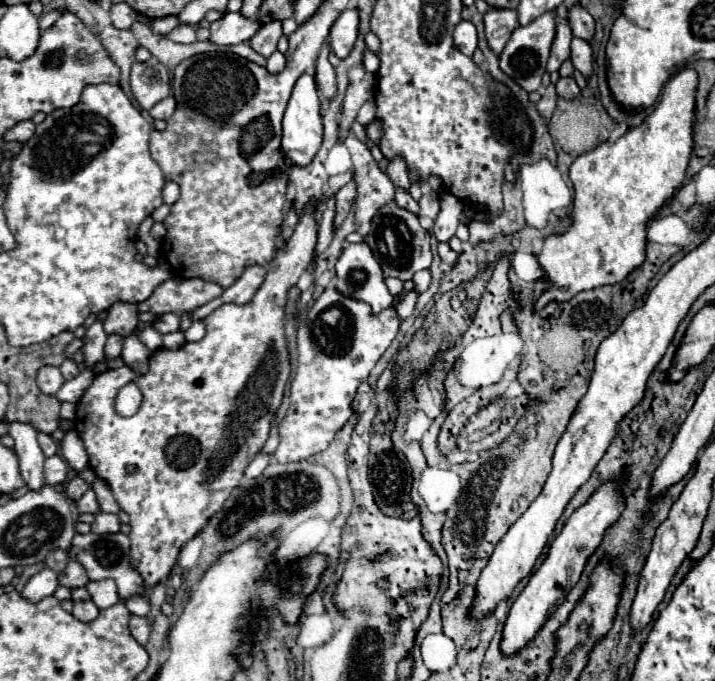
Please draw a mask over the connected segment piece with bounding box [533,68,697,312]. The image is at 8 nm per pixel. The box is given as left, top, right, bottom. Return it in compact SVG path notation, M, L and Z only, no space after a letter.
M685 68L683 72L679 72L675 78L667 82L661 100L655 106L655 112L651 112L641 126L631 128L613 146L603 142L595 150L575 158L575 162L569 168L569 178L575 188L571 226L563 234L547 236L541 252L537 252L537 260L541 268L545 268L545 280L551 284L551 288L547 288L535 300L533 304L535 312L545 308L553 300L565 302L583 290L617 284L633 268L645 262L647 222L657 212L657 208L661 208L681 186L691 158L691 148L693 148L691 124L695 120L695 90L697 90L697 74L695 70Z

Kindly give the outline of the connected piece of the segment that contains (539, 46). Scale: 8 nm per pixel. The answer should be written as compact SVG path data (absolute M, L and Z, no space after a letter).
M547 12L545 16L539 16L537 20L533 20L533 24L515 28L509 42L505 44L503 52L499 54L499 68L511 80L515 80L525 92L537 92L541 88L541 76L545 72L551 42L553 42L553 36L555 36L555 24L557 24L555 14Z

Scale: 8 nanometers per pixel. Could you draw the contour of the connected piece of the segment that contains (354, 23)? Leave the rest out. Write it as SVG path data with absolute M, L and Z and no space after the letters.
M345 10L341 12L341 16L335 20L331 32L329 32L329 46L331 52L335 52L339 58L345 58L357 38L357 28L359 28L359 16L357 10Z

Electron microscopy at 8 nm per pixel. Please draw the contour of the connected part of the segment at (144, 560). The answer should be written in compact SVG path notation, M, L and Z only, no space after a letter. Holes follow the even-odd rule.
M305 212L299 218L293 236L281 250L277 250L277 256L269 262L265 282L251 302L243 306L223 304L211 312L205 318L207 334L203 340L185 342L177 350L159 348L153 352L149 358L147 374L137 374L129 366L99 372L93 384L77 402L75 430L87 448L93 472L109 484L117 504L129 514L131 564L133 570L141 574L145 588L153 588L167 580L183 544L205 526L205 522L229 498L231 490L239 486L245 468L261 452L269 436L273 416L281 404L283 390L291 372L289 346L283 328L287 292L297 284L303 270L307 270L311 264L315 242L315 212ZM129 382L139 386L143 402L135 416L123 418L115 412L113 404L117 392ZM129 464L137 466L135 474L127 472Z

